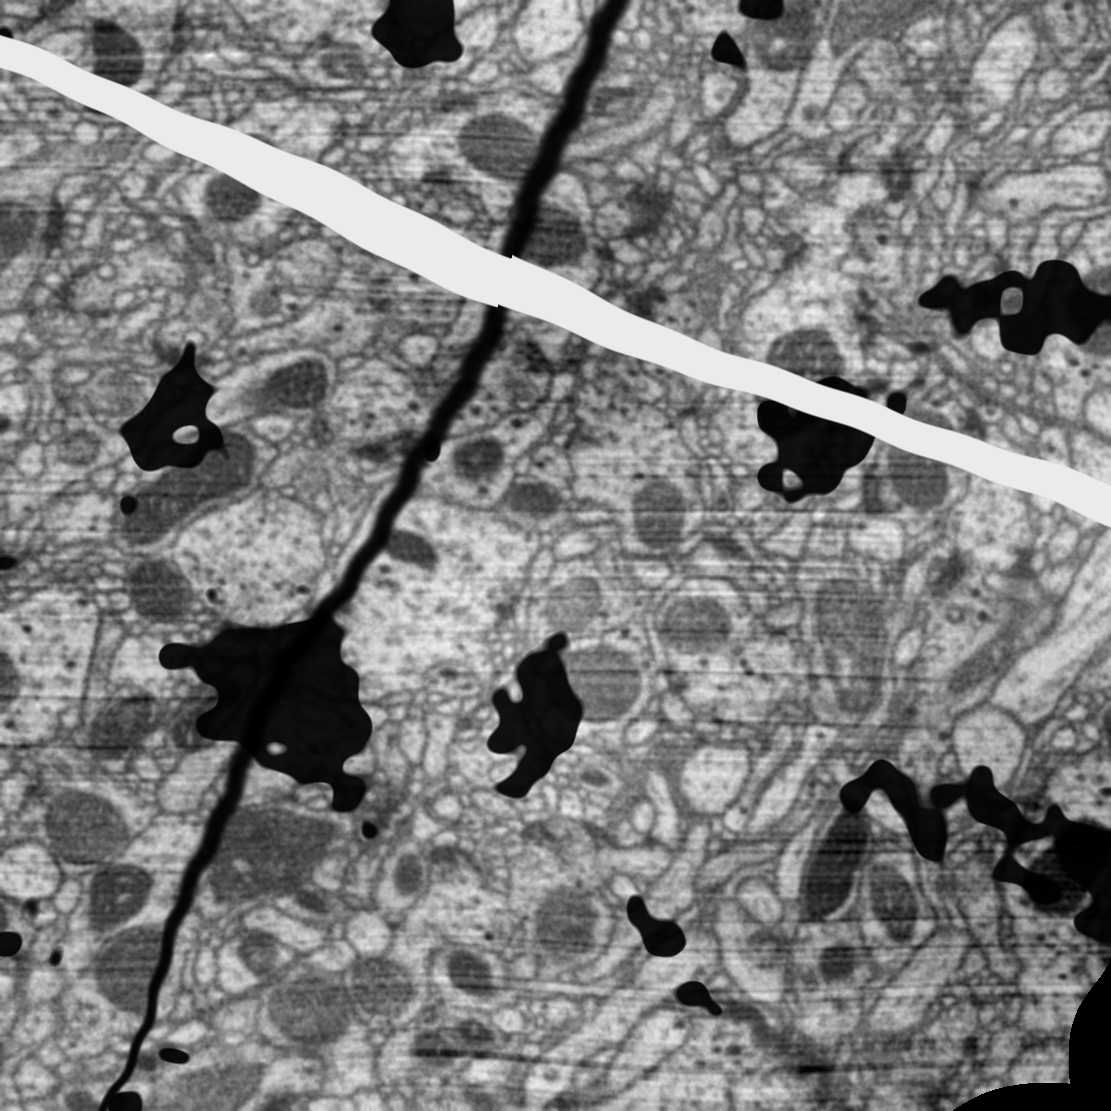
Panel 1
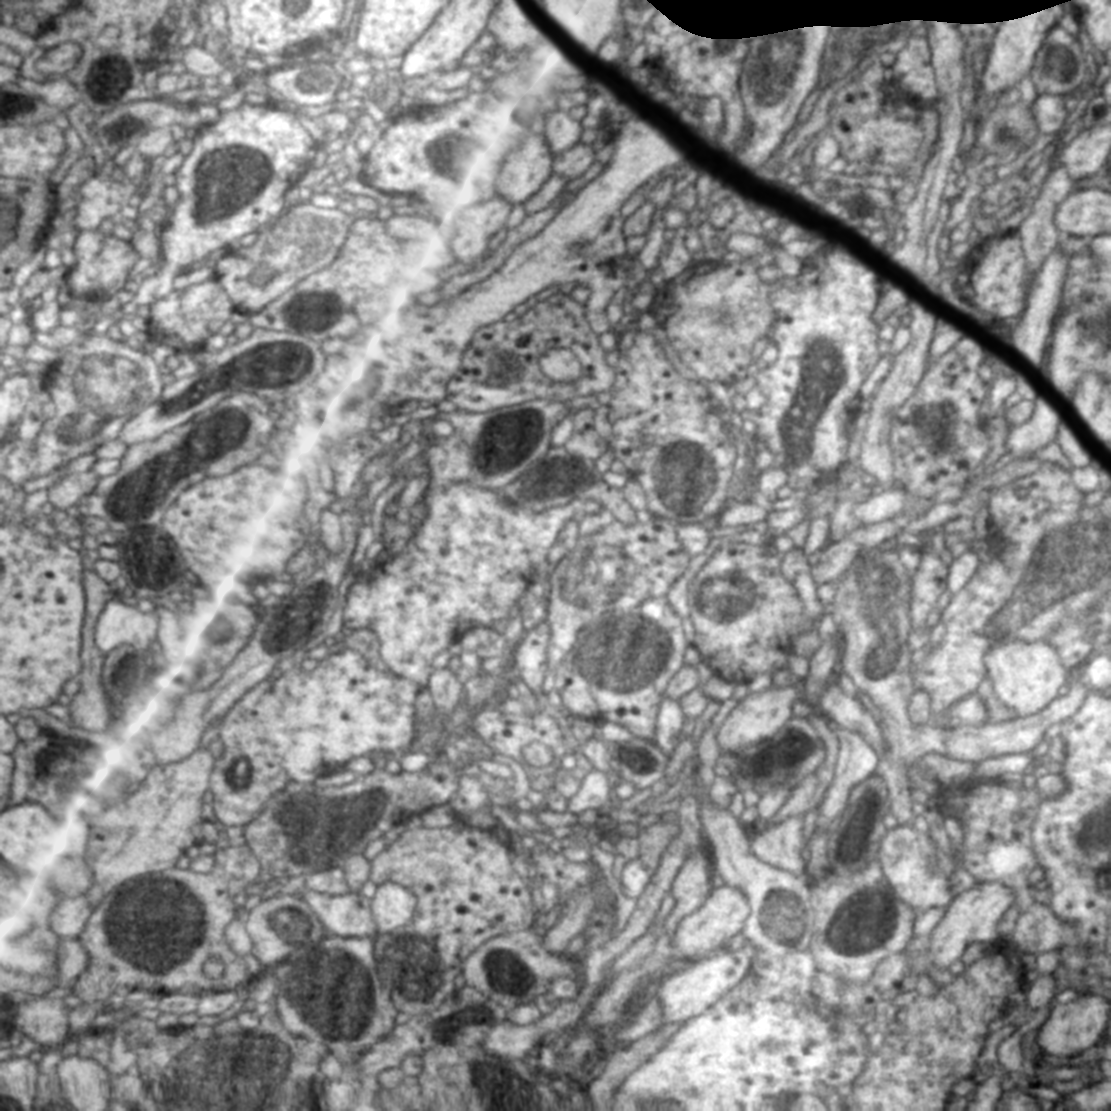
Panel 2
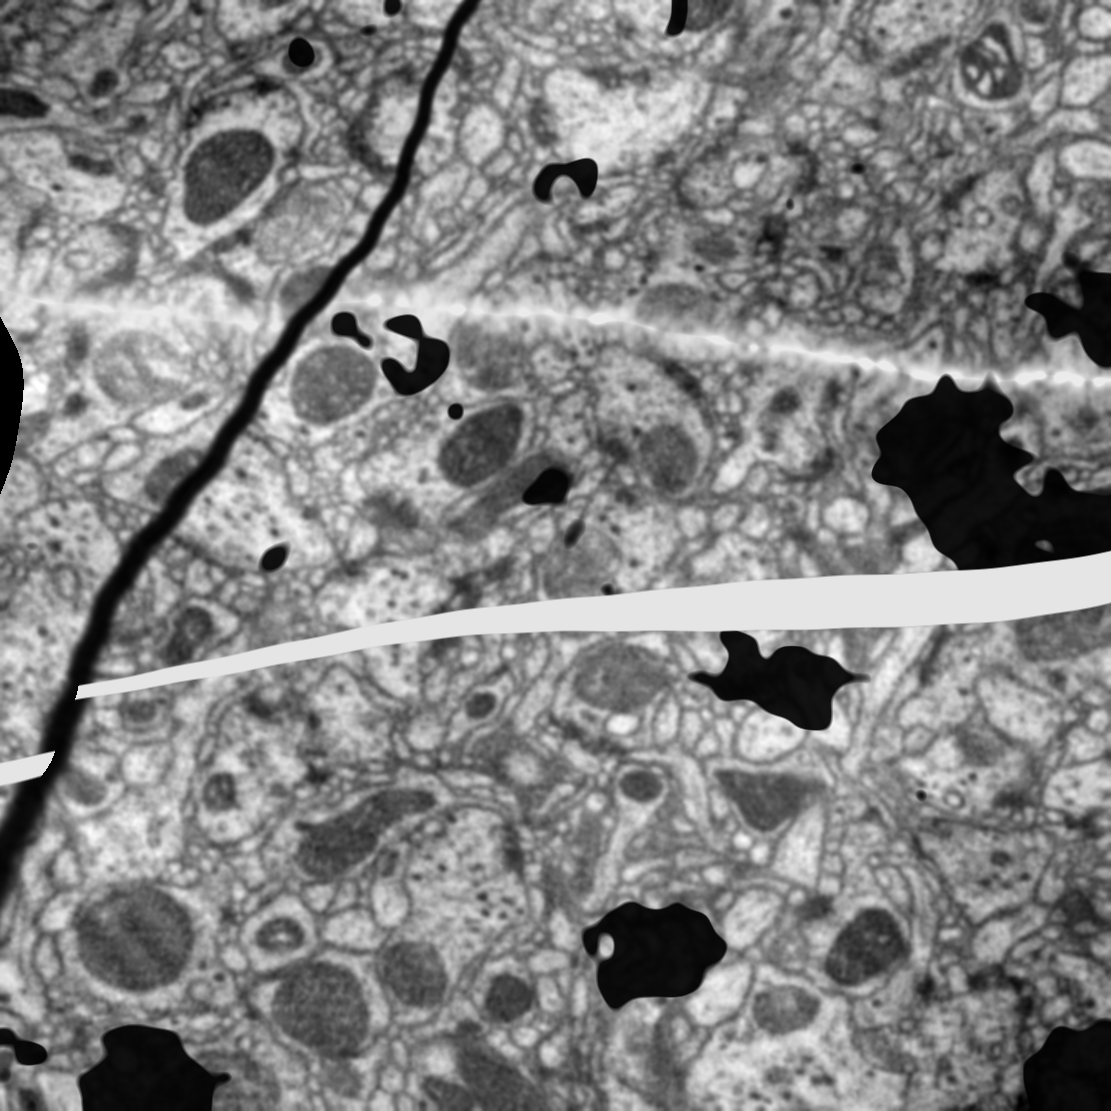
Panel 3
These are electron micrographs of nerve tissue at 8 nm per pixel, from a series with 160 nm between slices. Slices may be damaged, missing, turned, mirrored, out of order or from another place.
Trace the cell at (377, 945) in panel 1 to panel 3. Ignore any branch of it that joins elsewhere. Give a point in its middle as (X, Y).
(390, 898)

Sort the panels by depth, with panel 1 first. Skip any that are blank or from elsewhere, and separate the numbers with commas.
1, 2, 3

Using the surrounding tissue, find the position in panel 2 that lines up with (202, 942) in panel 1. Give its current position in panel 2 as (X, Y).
(235, 915)

